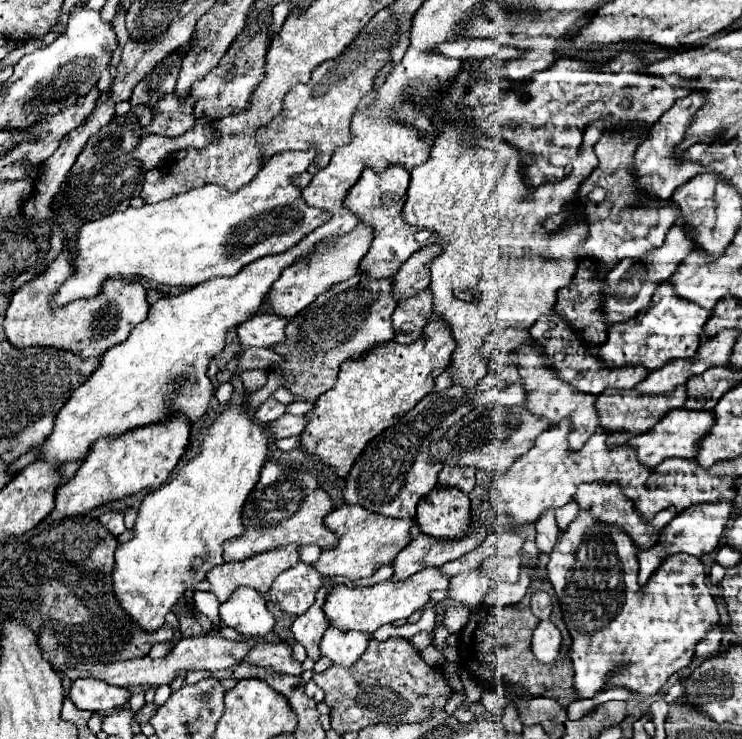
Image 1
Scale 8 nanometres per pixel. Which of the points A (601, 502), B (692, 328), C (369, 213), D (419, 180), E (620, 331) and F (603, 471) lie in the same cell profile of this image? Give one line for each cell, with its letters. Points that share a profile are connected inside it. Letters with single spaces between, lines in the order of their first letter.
A
B E
C
D
F

